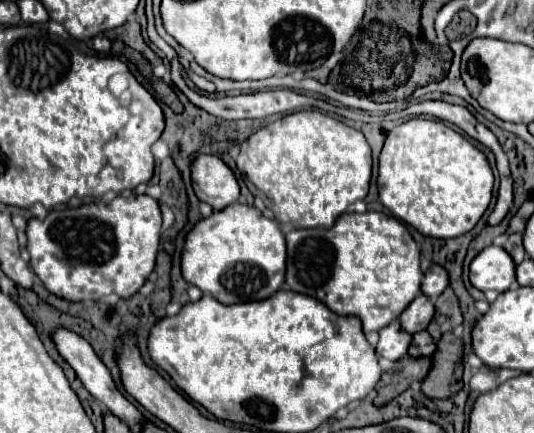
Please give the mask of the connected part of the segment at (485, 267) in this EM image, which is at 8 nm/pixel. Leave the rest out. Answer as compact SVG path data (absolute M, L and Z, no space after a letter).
M489 245L473 259L469 279L481 291L495 289L503 293L515 283L515 263L503 247Z

